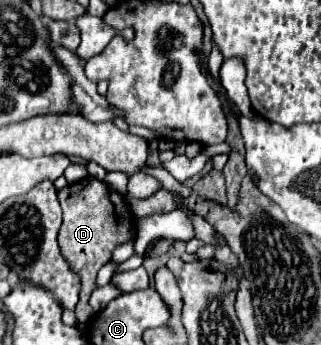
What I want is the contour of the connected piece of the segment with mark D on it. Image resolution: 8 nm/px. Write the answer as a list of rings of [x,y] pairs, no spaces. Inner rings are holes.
[[[86,177],[78,183],[72,183],[58,191],[58,201],[64,211],[64,221],[58,231],[58,245],[60,253],[70,265],[72,273],[80,277],[82,289],[80,289],[80,301],[76,305],[76,319],[78,323],[86,323],[92,319],[92,309],[88,305],[90,293],[96,289],[96,273],[102,265],[106,265],[112,257],[112,251],[130,241],[134,237],[134,215],[126,205],[126,199],[118,195],[112,187],[108,187],[104,181],[98,181],[94,177]]]

